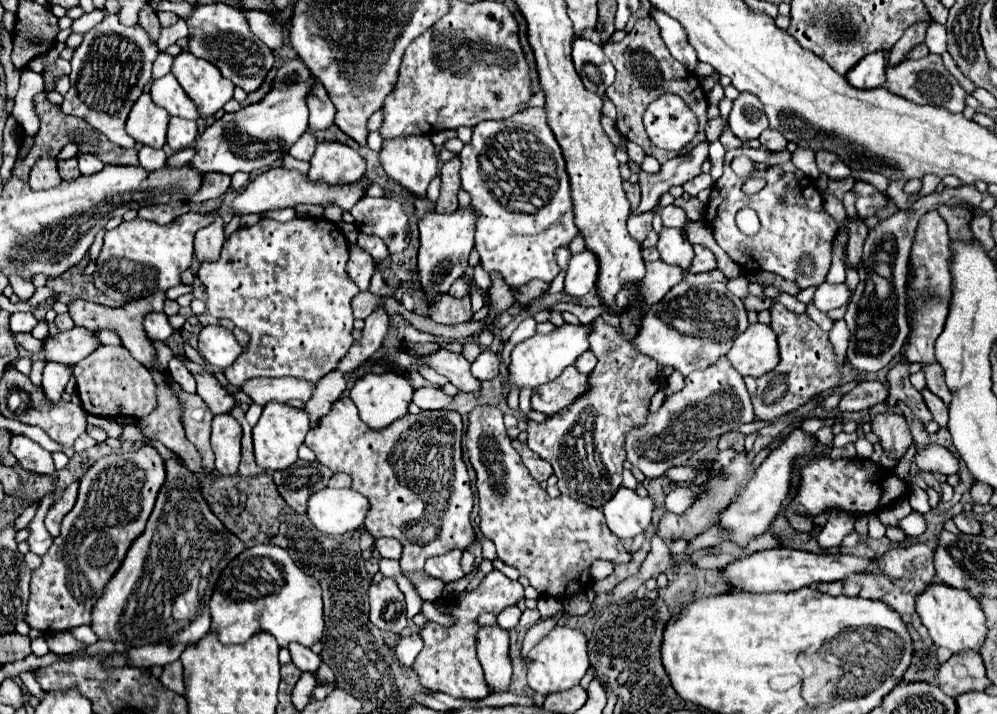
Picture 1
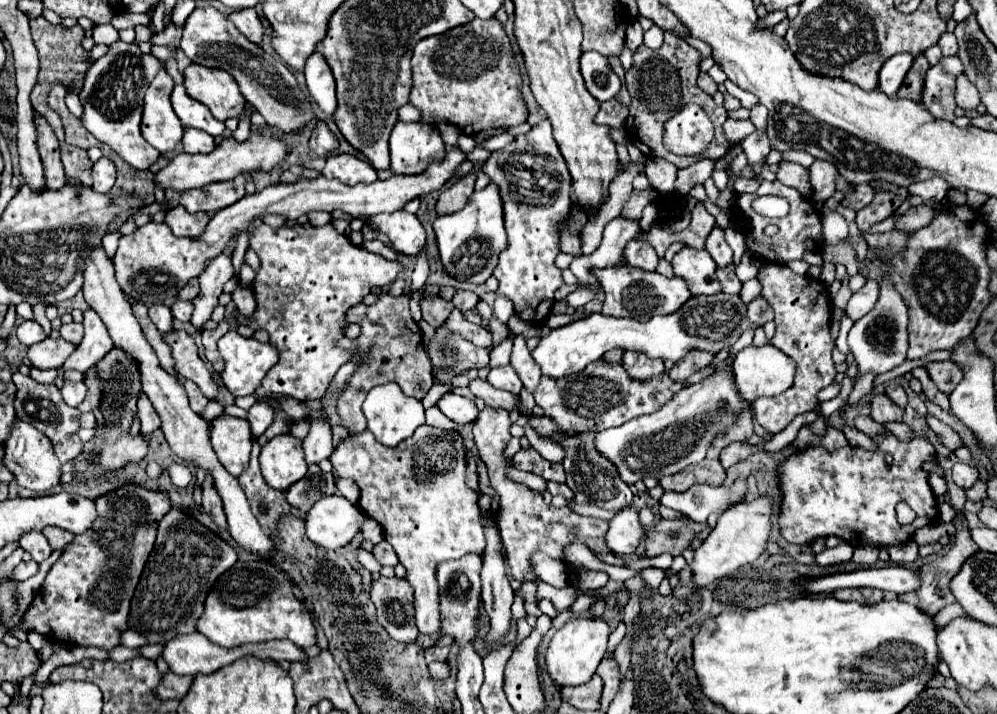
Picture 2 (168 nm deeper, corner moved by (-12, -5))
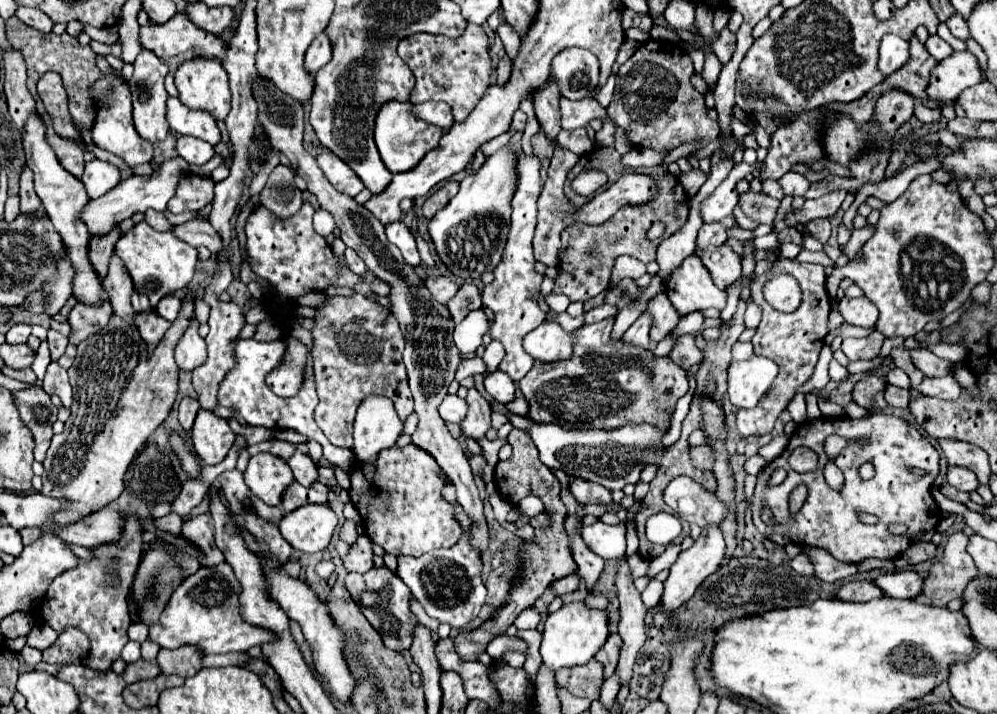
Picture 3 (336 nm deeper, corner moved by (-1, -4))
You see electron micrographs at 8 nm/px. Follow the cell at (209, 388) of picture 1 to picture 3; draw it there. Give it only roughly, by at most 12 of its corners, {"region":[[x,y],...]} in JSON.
{"region":[[155,310],[137,314],[135,324],[147,352],[163,340],[171,322]]}

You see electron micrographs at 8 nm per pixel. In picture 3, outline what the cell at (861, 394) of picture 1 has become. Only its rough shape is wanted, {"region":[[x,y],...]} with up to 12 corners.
{"region":[[887,384],[889,406],[907,408],[909,390]]}

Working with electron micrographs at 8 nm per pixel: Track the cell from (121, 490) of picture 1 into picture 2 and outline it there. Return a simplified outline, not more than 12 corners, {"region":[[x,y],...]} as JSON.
{"region":[[124,485],[52,565],[20,627],[120,645],[170,511]]}

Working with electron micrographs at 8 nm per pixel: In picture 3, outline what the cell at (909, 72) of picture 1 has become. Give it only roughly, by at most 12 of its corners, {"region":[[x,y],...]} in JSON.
{"region":[[953,52],[929,78],[929,100],[957,100],[981,80],[971,52]]}

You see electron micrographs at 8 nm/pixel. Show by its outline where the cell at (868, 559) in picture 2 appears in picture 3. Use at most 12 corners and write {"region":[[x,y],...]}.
{"region":[[803,548],[815,564],[815,576],[835,582],[857,572],[821,548]]}

